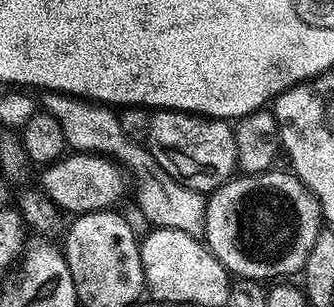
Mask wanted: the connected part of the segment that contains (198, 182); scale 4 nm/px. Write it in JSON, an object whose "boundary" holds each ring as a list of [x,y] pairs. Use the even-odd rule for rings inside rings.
{"boundary":[[[159,109],[152,114],[147,139],[150,146],[157,152],[159,162],[168,168],[179,182],[194,191],[213,192],[236,174],[235,133],[232,124],[226,119],[212,119],[206,115],[196,115],[190,111],[164,111]]]}

